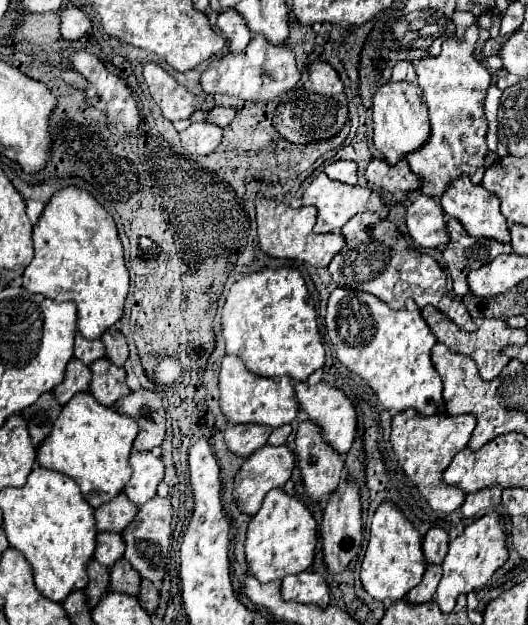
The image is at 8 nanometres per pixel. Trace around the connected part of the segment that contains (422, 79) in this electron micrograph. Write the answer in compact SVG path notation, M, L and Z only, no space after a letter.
M475 23L471 29L467 29L467 39L447 39L443 43L441 55L425 57L415 65L417 85L421 87L423 99L429 109L431 135L429 141L421 149L409 153L405 161L409 163L411 171L419 177L419 191L435 199L445 193L449 181L455 181L461 175L469 175L475 177L475 183L479 183L485 173L483 161L489 149L485 141L487 119L483 111L483 99L491 83L491 75L473 55L477 43L477 29L479 25Z

